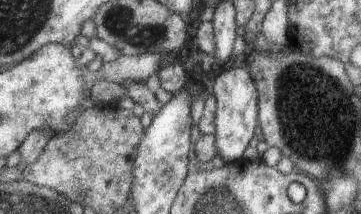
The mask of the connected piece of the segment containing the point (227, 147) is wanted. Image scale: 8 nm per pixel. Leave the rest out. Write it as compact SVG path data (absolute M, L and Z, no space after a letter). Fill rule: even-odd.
M242 59L237 60L230 68L212 79L213 86L209 93L215 96L218 108L215 110L215 144L218 154L224 162L242 161L242 154L248 148L248 142L252 140L256 128L258 128L259 116L259 91L250 71L244 66Z

